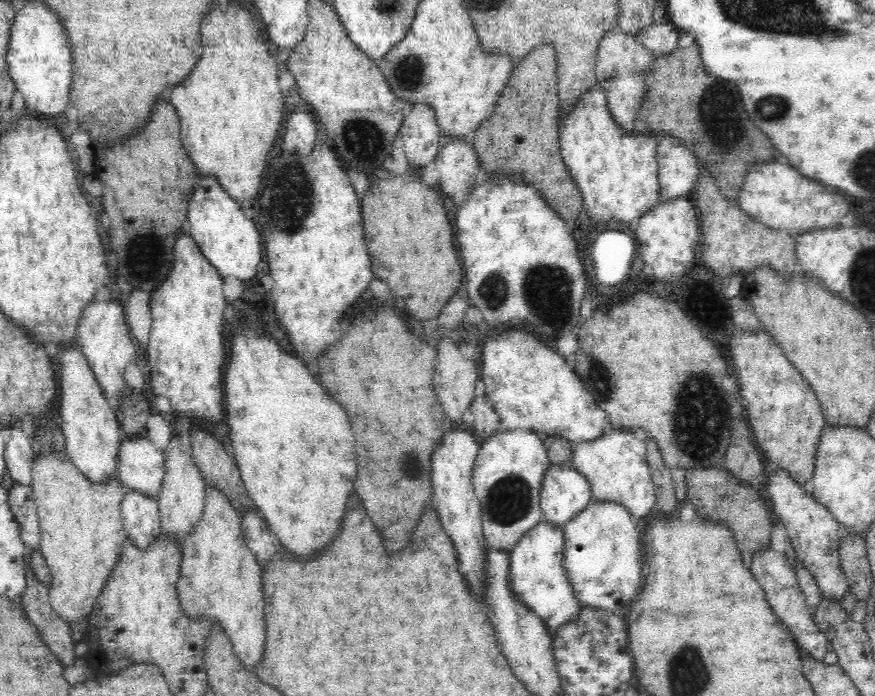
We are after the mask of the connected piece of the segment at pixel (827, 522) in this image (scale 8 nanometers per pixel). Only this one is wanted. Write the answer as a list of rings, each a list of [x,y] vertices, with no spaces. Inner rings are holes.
[[[778,468],[769,477],[763,484],[768,489],[772,510],[778,515],[780,526],[788,534],[796,560],[810,572],[822,595],[841,600],[848,591],[846,575],[842,572],[839,559],[842,525],[838,524],[832,511],[812,495],[812,490],[798,483],[788,470]]]

